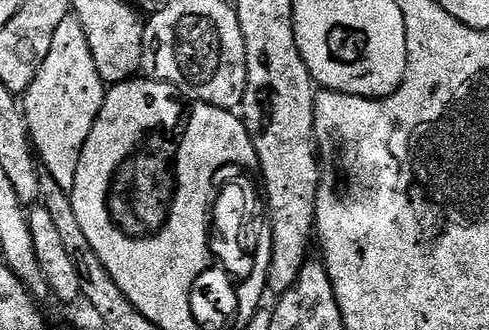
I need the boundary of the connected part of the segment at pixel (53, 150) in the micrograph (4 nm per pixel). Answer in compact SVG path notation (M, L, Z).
M71 18L61 22L39 73L21 100L30 143L35 152L39 151L48 174L60 189L73 186L79 156L93 130L93 122L99 117L104 95L105 85L97 74L83 29Z

